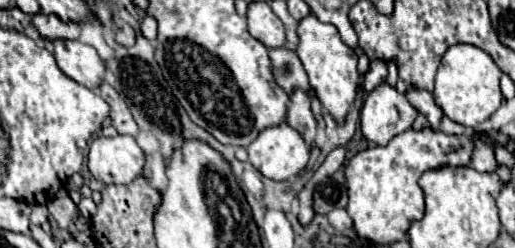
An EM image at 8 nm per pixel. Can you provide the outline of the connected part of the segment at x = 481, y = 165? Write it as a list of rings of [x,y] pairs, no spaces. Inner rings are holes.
[[[475,132],[475,142],[477,142],[477,150],[473,150],[473,158],[469,160],[469,166],[479,172],[495,172],[497,160],[493,156],[493,148],[481,142],[481,132]]]

